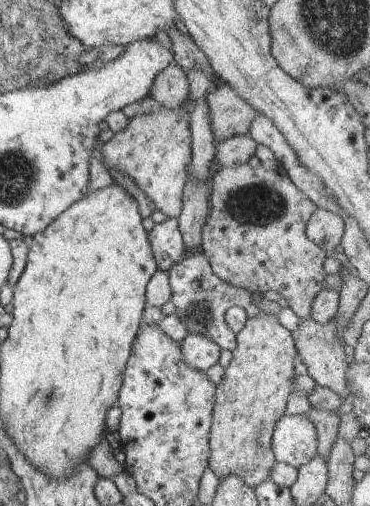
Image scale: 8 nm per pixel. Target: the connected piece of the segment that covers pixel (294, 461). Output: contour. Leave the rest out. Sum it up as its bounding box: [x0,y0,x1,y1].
[272,414,317,468]

